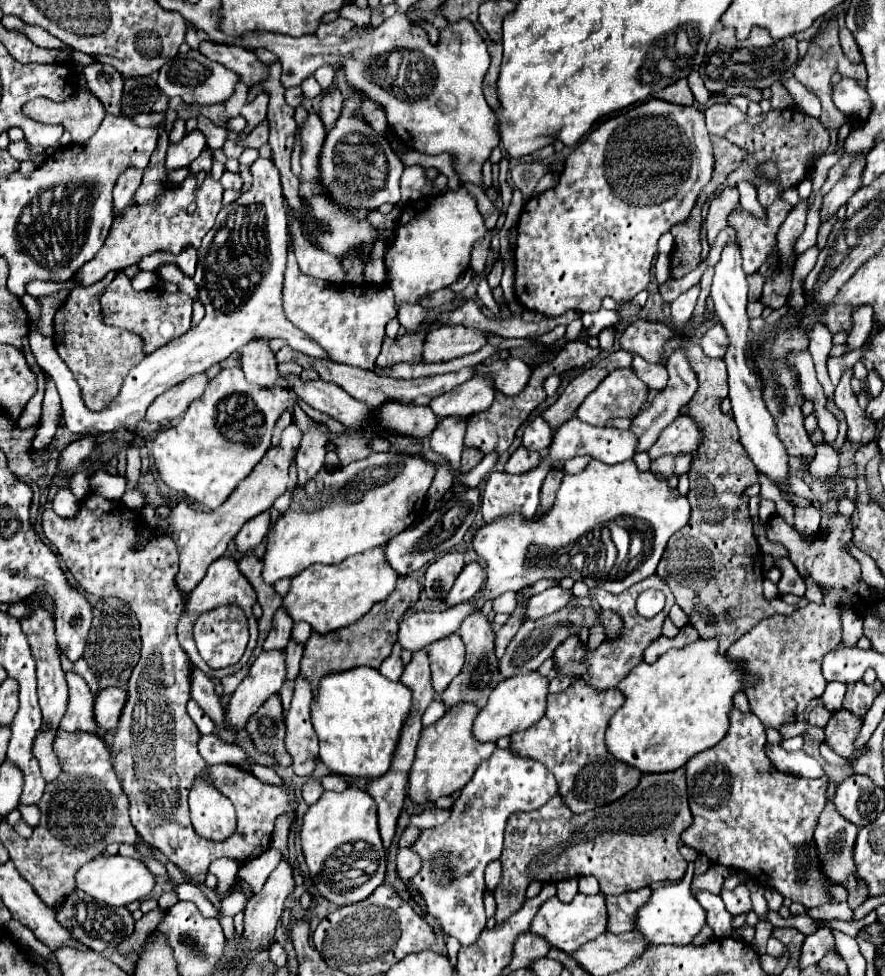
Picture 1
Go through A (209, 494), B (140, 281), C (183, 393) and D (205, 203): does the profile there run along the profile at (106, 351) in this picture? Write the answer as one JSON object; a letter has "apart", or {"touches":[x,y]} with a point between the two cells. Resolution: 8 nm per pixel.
{"A":"apart","B":"apart","C":"apart","D":{"touches":[99,280]}}

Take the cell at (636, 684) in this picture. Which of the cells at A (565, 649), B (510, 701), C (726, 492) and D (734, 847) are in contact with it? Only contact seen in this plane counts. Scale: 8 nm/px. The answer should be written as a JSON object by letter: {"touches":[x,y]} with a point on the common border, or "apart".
{"A":{"touches":[628,673]},"B":"apart","C":{"touches":[718,642]},"D":{"touches":[715,744]}}

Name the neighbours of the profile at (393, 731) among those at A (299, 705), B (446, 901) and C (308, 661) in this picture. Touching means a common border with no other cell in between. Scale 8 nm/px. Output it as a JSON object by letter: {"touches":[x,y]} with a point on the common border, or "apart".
{"A":{"touches":[314,729]},"B":"apart","C":{"touches":[343,671]}}

